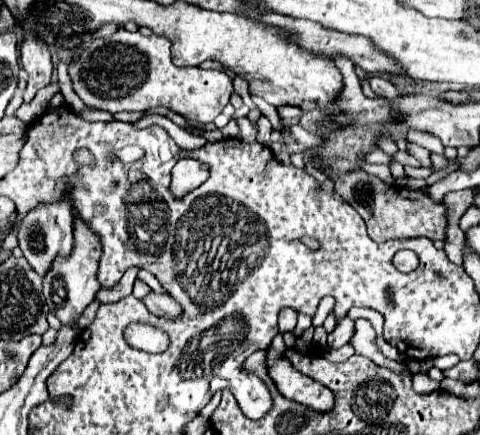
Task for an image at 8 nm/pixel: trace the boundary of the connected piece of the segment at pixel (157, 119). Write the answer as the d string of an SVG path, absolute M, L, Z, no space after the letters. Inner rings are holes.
M150 114L150 116L143 117L135 124L137 128L146 128L150 126L150 124L162 126L162 128L170 134L170 138L172 138L182 150L196 150L196 148L206 146L206 138L204 138L204 136L190 136L190 134L186 134L182 128L178 128L170 118L160 116L160 114Z

